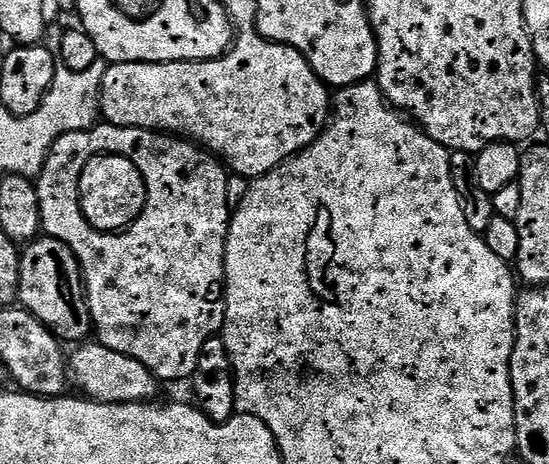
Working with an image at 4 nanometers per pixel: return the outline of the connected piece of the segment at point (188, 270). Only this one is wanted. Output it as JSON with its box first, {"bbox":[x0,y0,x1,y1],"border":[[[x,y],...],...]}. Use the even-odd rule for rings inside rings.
{"bbox":[36,122,231,381],"border":[[[108,122],[60,136],[49,151],[40,176],[36,177],[44,235],[54,236],[75,254],[85,281],[96,339],[111,350],[119,350],[119,354],[127,354],[127,358],[143,362],[158,381],[188,381],[197,369],[203,342],[224,329],[225,243],[231,219],[227,202],[229,177],[226,165],[196,143],[164,132],[120,128]],[[105,153],[127,157],[145,179],[145,208],[124,231],[100,232],[93,229],[81,209],[80,176],[84,166],[91,162],[93,156]]]}

